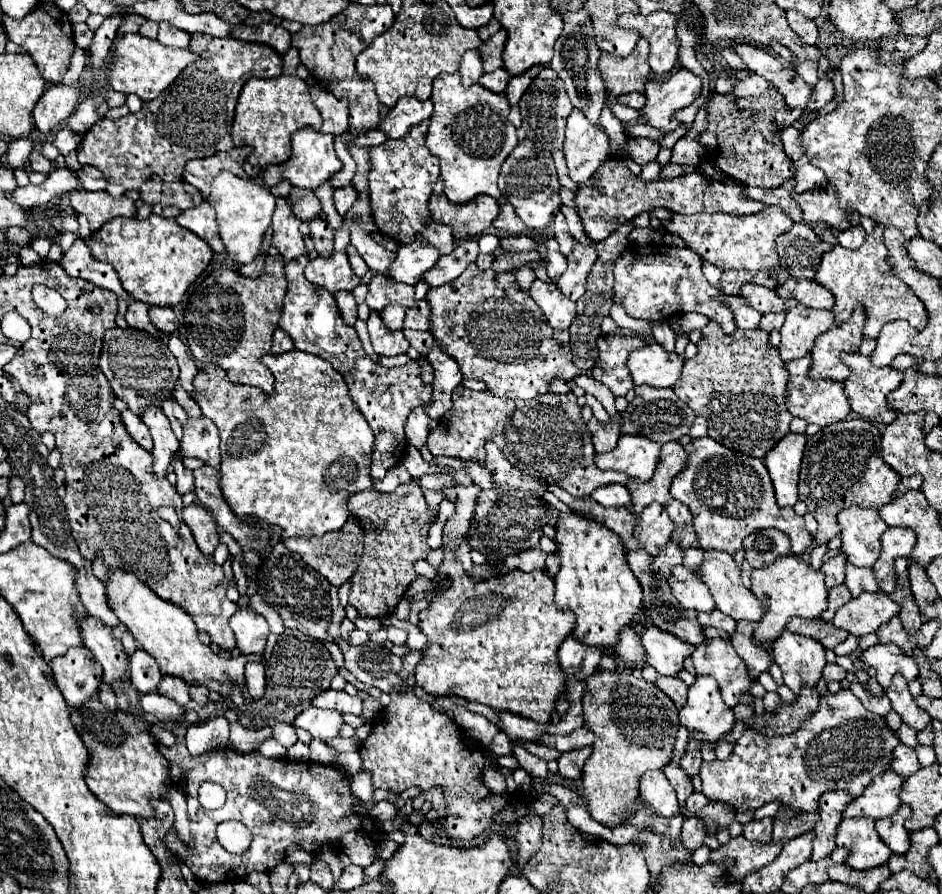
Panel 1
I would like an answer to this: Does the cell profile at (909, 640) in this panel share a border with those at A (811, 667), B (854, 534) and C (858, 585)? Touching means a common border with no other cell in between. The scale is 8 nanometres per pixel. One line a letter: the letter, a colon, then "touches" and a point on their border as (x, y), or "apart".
A: apart
B: apart
C: apart

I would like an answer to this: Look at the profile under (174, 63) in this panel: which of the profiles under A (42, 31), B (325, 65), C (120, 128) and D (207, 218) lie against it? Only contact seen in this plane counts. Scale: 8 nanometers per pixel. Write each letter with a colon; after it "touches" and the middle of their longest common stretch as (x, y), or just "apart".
A: apart
B: apart
C: touches (176, 77)
D: apart

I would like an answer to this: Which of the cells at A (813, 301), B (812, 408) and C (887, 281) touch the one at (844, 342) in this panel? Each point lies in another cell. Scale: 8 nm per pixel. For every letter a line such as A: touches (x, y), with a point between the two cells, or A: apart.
A: apart
B: touches (819, 378)
C: touches (851, 314)

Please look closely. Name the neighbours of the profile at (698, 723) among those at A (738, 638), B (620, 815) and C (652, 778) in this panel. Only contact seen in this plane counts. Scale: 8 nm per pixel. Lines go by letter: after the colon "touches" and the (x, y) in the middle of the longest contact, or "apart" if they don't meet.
A: apart
B: touches (678, 716)
C: apart

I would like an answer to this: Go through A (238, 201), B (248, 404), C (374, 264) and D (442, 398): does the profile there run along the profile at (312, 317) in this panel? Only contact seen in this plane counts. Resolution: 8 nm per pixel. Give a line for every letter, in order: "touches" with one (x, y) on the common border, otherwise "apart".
A: apart
B: touches (351, 399)
C: apart
D: touches (433, 377)

